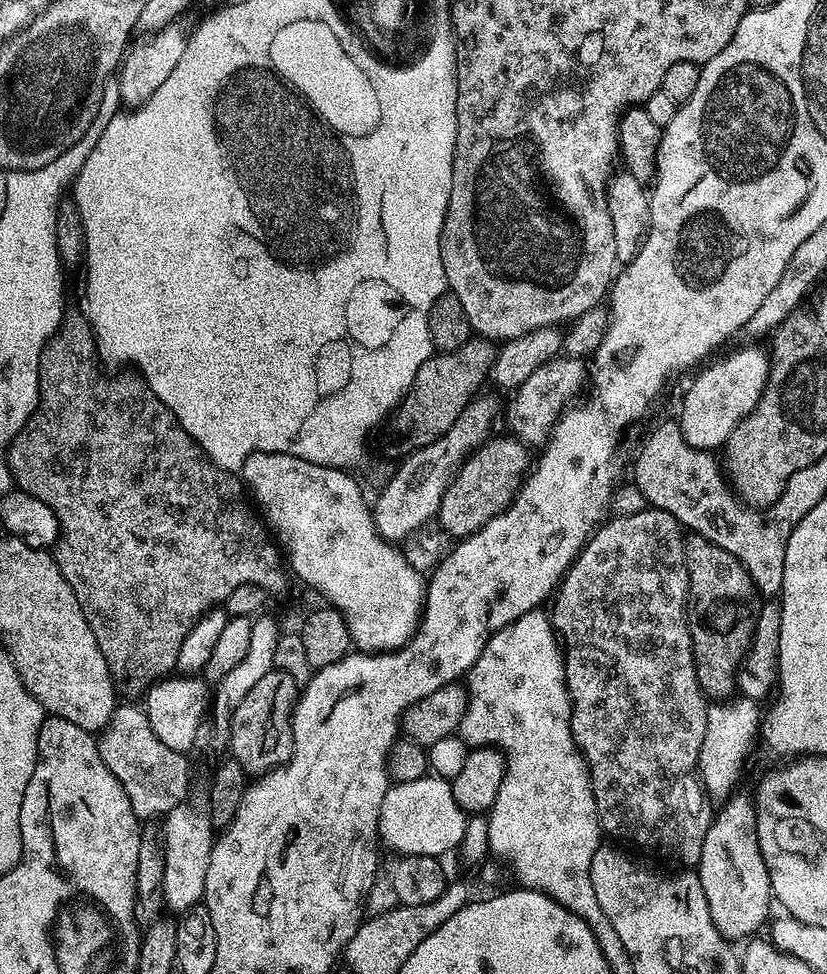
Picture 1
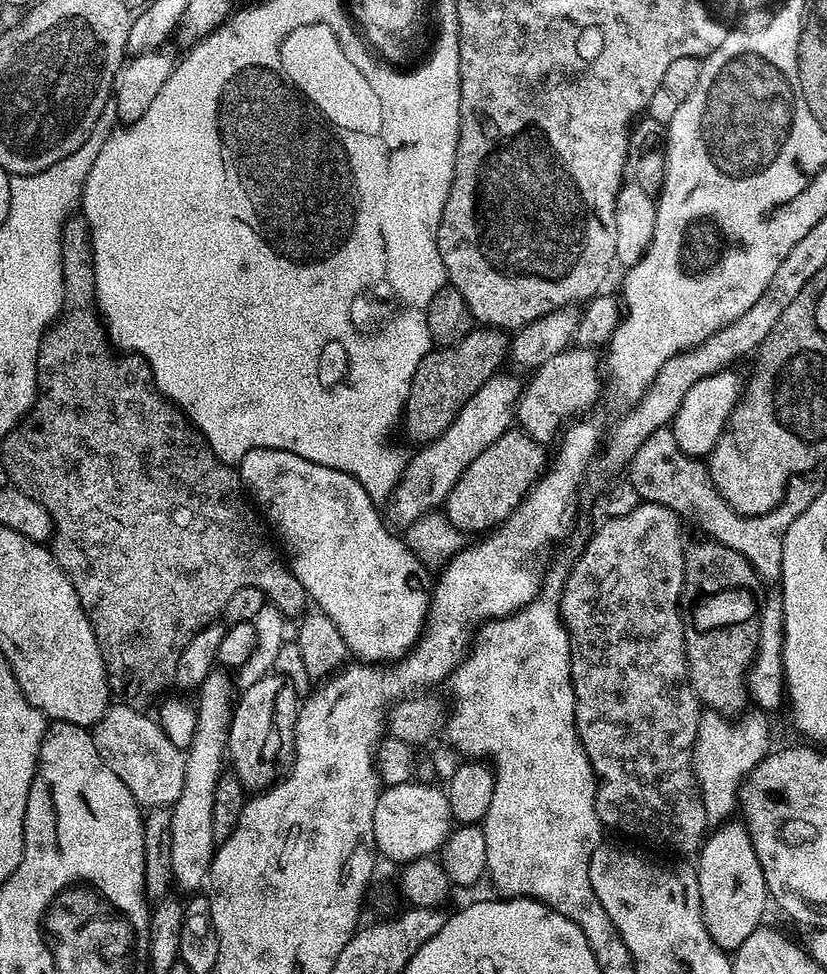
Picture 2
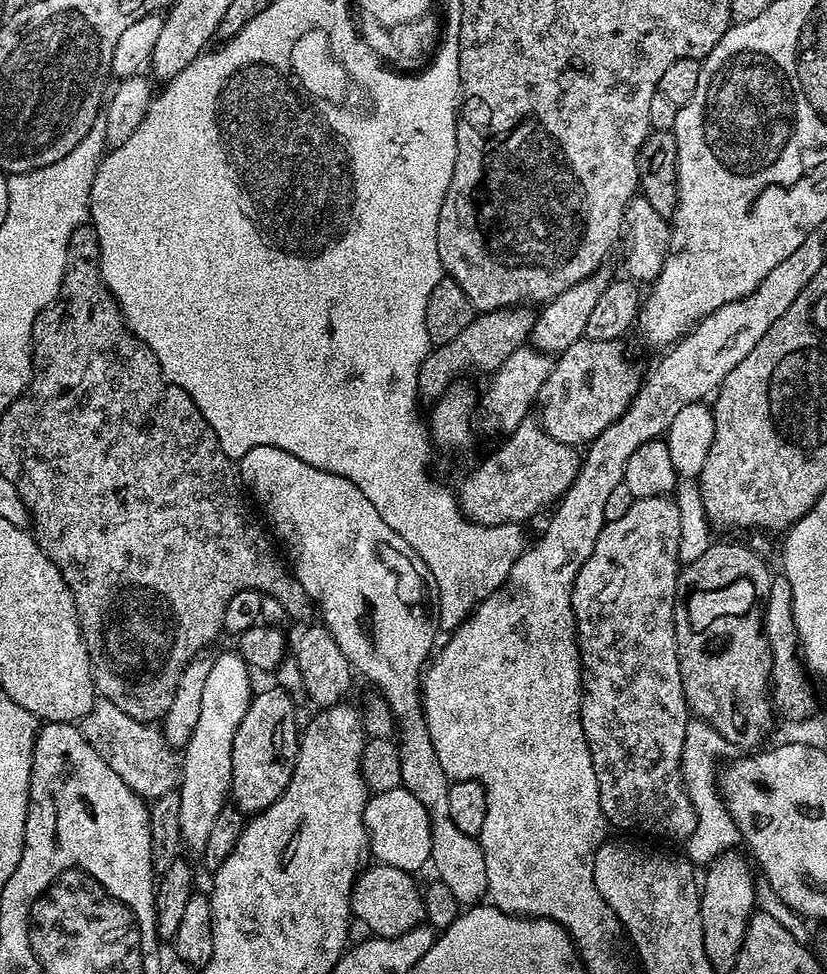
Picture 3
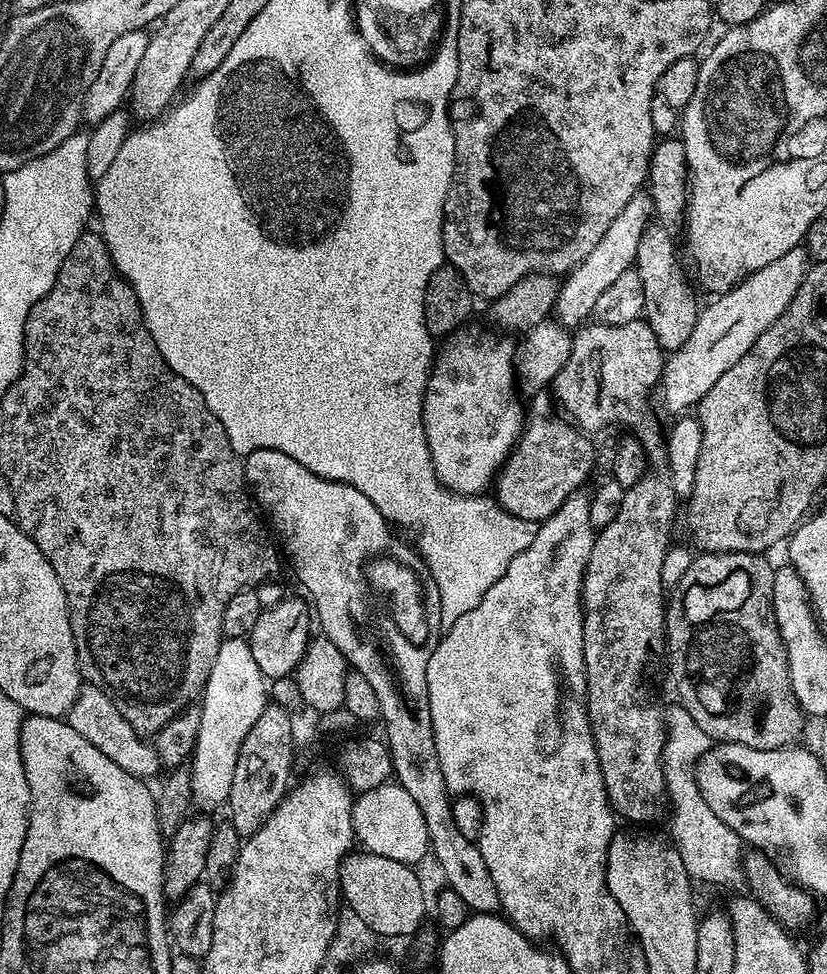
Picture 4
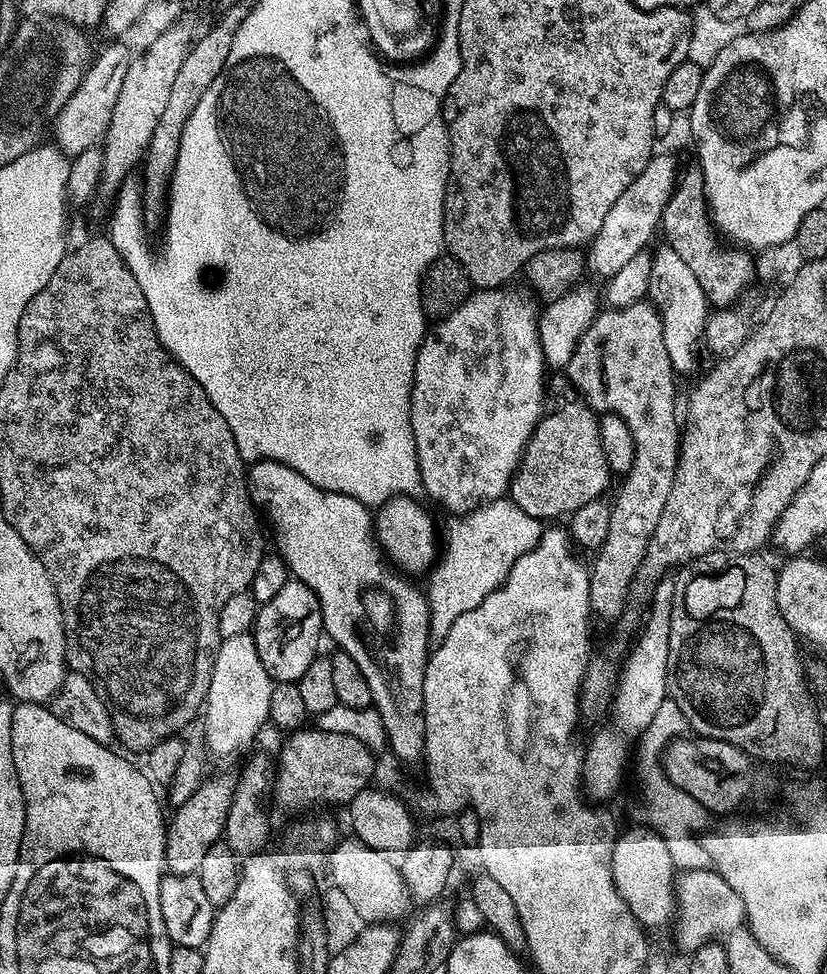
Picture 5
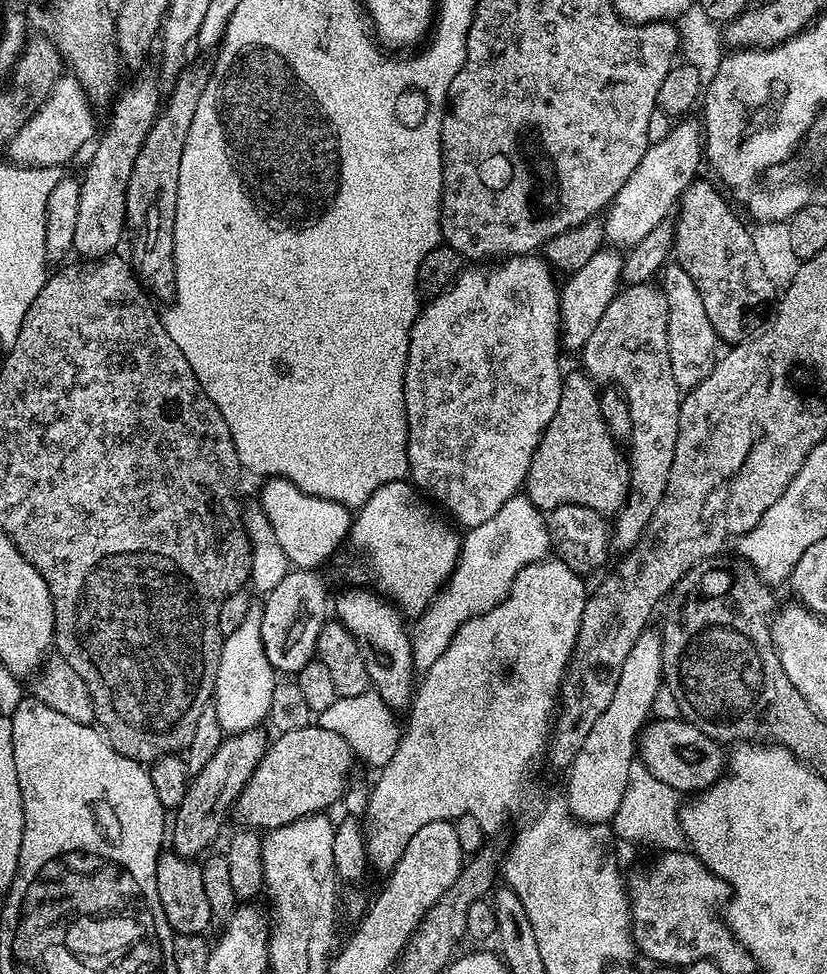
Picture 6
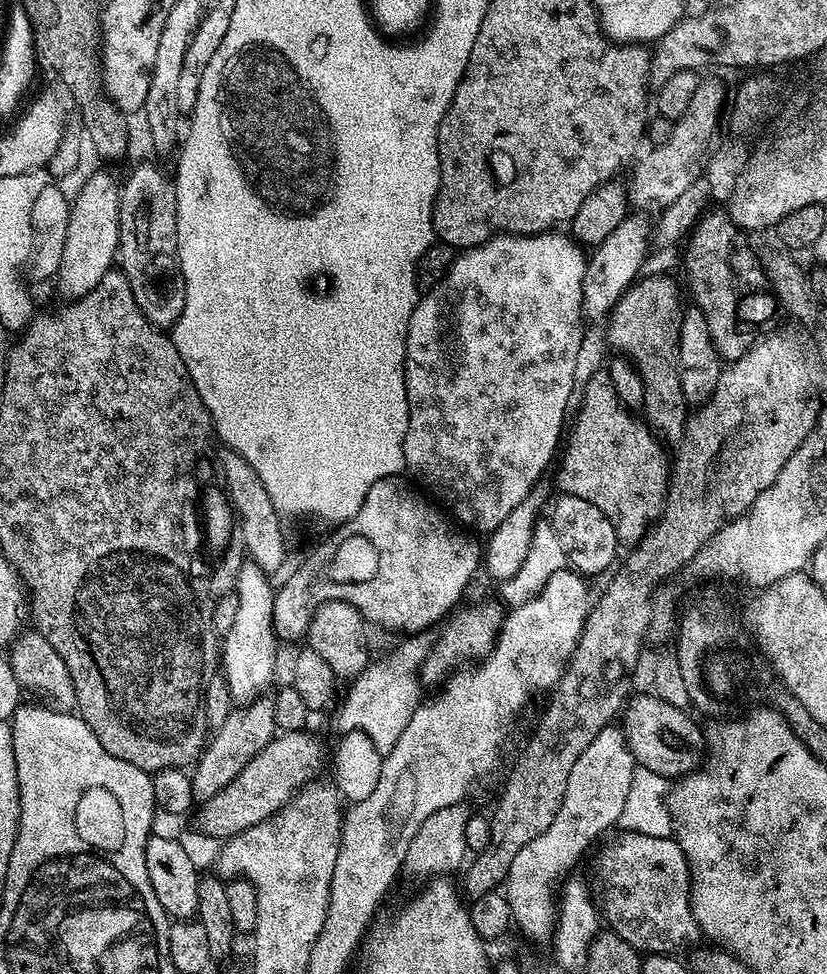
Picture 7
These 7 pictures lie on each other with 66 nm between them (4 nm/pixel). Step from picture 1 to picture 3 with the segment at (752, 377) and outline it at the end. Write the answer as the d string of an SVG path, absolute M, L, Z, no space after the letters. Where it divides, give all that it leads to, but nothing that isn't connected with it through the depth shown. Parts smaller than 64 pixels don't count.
M707 403L691 404L678 413L674 422L670 422L666 433L666 451L674 462L674 470L681 481L692 480L692 484L677 483L674 499L678 506L678 558L683 565L694 562L706 554L708 547L713 544L713 525L706 514L706 506L702 502L700 479L702 466L706 466L706 454L710 454L710 442L714 442L714 418L712 409Z

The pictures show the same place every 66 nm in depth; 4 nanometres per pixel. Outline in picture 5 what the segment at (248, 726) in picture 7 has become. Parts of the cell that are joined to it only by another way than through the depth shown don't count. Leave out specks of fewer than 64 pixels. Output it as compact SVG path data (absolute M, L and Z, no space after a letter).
M224 772L221 776L209 775L203 779L192 798L174 808L164 834L164 866L173 876L197 875L206 850L221 843L226 818L230 814L232 795L236 793L236 776Z

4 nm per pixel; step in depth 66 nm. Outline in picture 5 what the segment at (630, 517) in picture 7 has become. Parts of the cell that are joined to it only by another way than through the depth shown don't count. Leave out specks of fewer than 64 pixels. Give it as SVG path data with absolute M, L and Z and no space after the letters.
M573 398L540 419L524 448L524 456L512 475L510 499L530 518L552 522L555 516L567 517L586 502L599 500L608 488L610 473L606 454L602 454L600 421L583 400Z

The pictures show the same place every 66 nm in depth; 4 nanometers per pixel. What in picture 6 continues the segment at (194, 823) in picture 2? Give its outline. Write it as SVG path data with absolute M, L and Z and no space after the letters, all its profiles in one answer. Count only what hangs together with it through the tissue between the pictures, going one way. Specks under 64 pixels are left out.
M252 606L246 614L245 621L232 634L223 637L220 645L214 703L218 722L224 734L251 732L268 719L270 694L274 694L278 672L272 668L263 649L260 616L261 609Z

